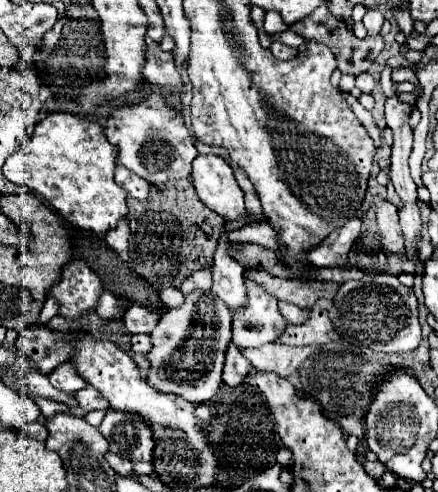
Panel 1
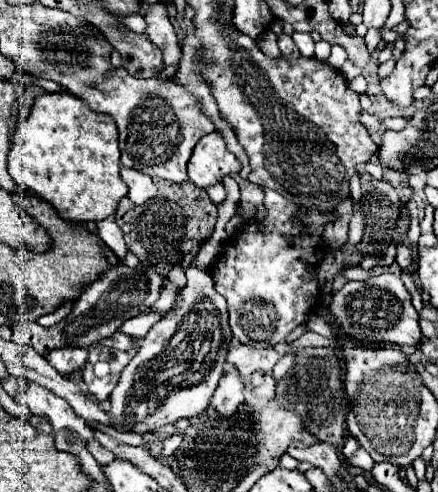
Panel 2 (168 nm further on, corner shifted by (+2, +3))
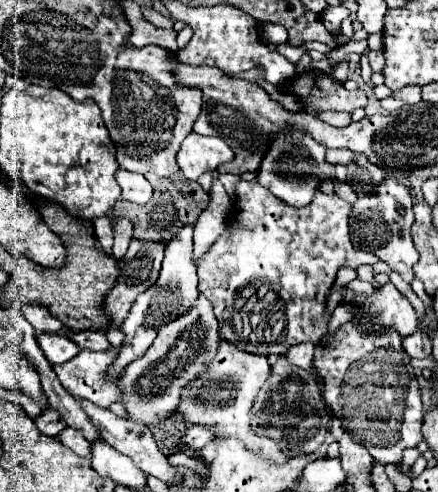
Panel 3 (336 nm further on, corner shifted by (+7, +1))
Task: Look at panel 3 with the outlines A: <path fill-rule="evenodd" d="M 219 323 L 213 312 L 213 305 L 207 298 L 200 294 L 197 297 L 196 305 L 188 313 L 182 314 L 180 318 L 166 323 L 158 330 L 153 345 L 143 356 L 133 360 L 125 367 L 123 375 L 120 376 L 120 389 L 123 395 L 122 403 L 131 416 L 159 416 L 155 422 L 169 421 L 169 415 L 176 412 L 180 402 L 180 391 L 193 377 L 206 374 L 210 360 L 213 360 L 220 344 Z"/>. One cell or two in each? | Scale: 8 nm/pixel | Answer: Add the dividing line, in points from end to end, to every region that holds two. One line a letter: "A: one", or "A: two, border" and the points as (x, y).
A: one

